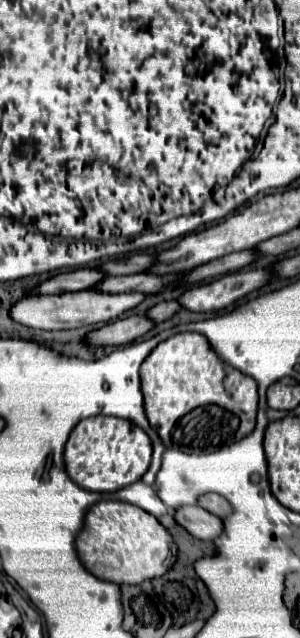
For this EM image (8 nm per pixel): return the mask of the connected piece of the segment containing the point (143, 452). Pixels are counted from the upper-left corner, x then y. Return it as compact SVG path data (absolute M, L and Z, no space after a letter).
M116 416L84 418L72 430L64 452L68 476L80 488L94 492L116 492L120 488L138 482L146 474L150 458L152 458L152 442L148 434L134 422Z

